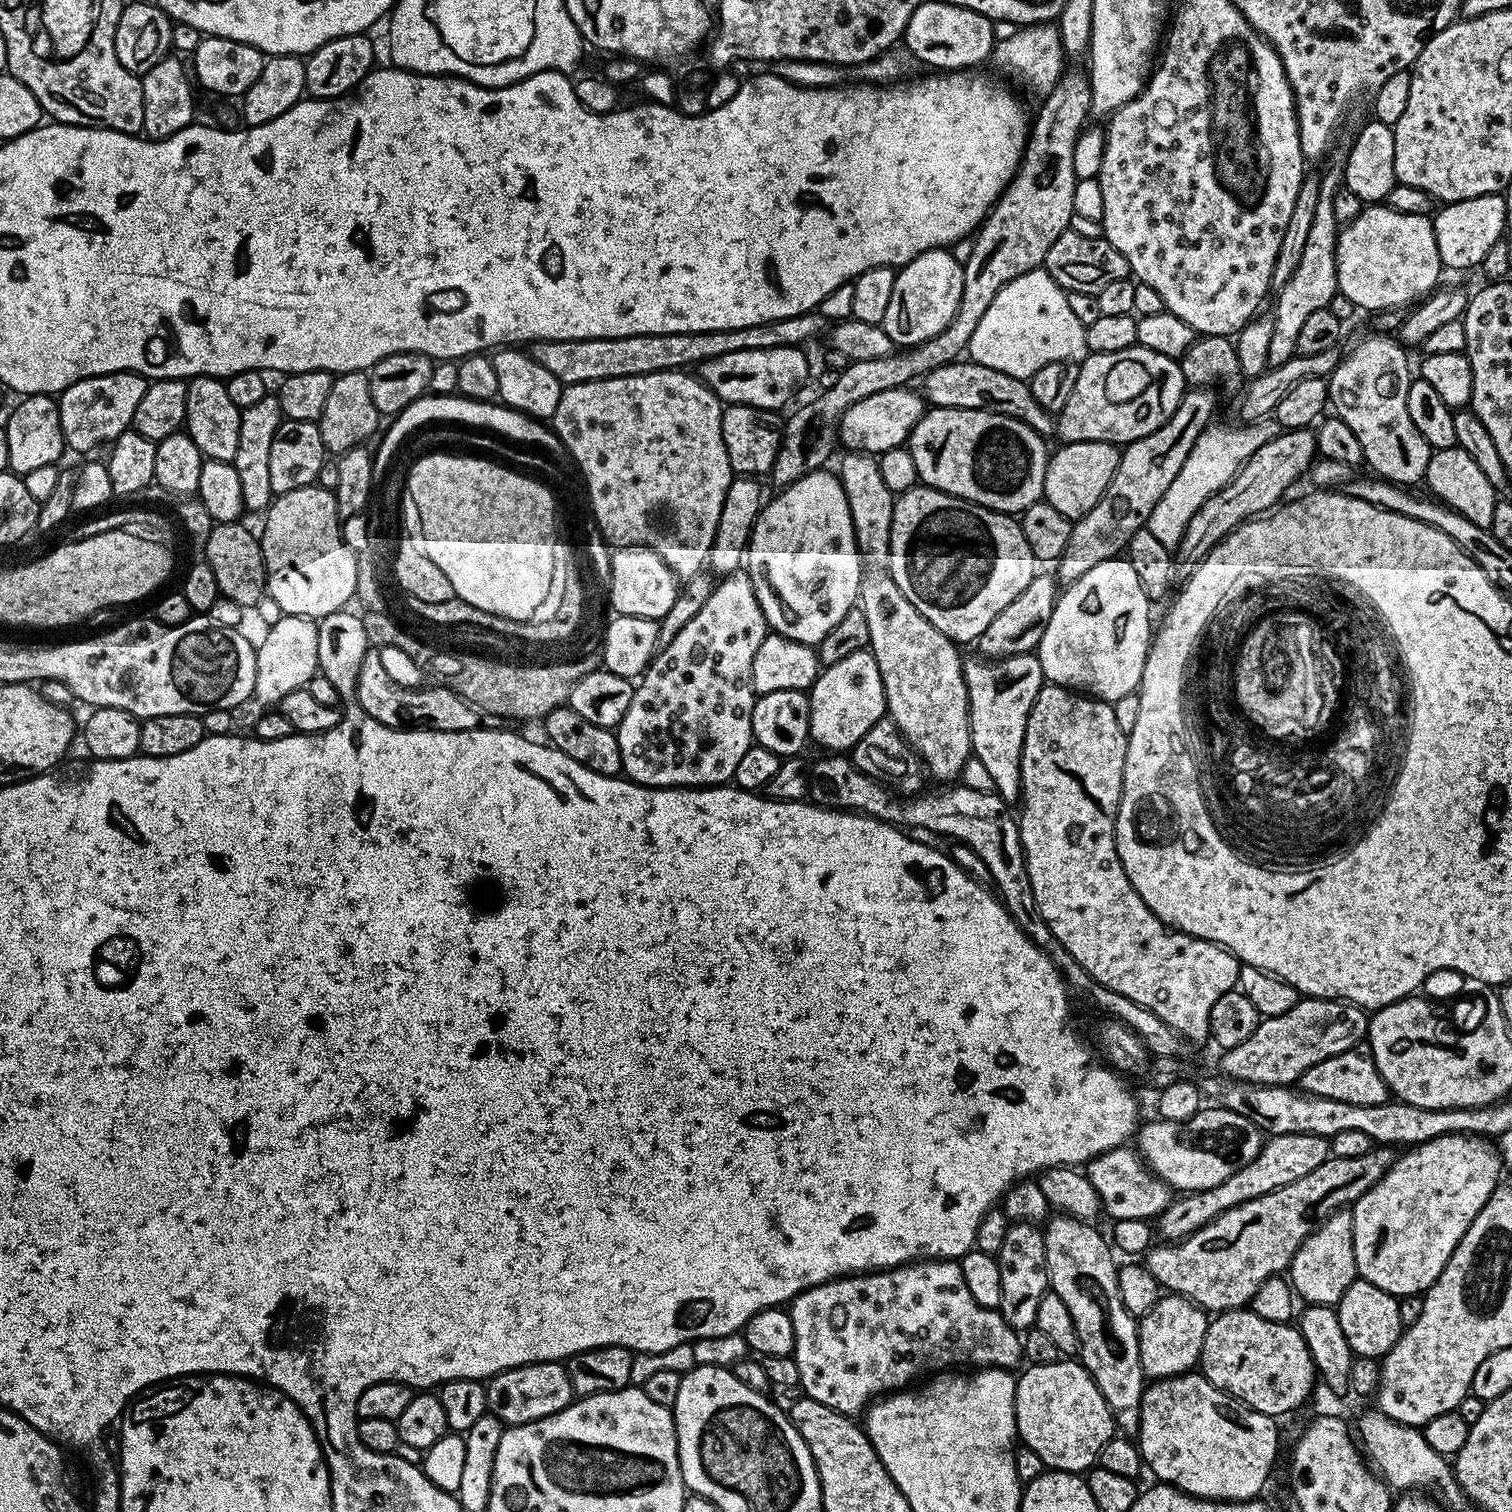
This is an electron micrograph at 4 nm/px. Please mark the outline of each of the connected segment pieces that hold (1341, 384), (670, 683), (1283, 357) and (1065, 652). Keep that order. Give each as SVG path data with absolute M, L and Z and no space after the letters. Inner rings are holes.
M1375 334L1360 340L1349 352L1345 351L1340 358L1340 364L1332 371L1328 381L1328 398L1335 415L1339 416L1354 435L1358 442L1362 442L1364 459L1367 467L1372 467L1377 477L1390 480L1393 484L1401 486L1416 486L1420 484L1426 474L1426 466L1430 462L1433 449L1418 434L1418 426L1410 418L1410 410L1406 410L1406 394L1410 390L1414 379L1414 372L1408 369L1408 356L1405 345L1399 339L1388 334Z
M747 571L732 572L713 587L710 602L706 602L706 606L702 606L702 610L698 610L698 615L691 622L686 622L686 626L682 626L682 630L678 630L678 638L674 638L674 642L663 645L653 656L646 675L635 685L636 698L630 702L630 710L626 714L626 718L622 718L618 729L620 747L629 753L636 752L636 773L634 773L636 783L645 784L648 788L707 788L724 786L732 780L734 770L738 770L738 761L742 759L742 754L746 754L746 750L750 750L754 743L751 714L758 697L752 685L754 654L758 654L758 646L762 646L762 642L770 634L760 602L761 600L754 596L754 586L750 582Z
M1339 171L1323 173L1320 176L1318 207L1314 210L1314 219L1306 237L1306 246L1302 246L1302 258L1298 258L1298 266L1294 269L1294 274L1290 274L1287 282L1279 287L1278 292L1280 294L1276 302L1276 309L1271 309L1270 312L1274 322L1274 335L1270 338L1270 354L1268 355L1268 362L1271 367L1282 366L1282 362L1286 362L1291 356L1296 355L1298 333L1302 330L1306 318L1310 318L1310 314L1315 314L1317 310L1329 307L1331 299L1338 292L1338 270L1336 269L1336 233L1338 225L1334 216L1334 202L1332 200L1341 187L1342 176Z
M1127 558L1098 562L1098 566L1086 570L1078 582L1067 585L1059 593L1046 634L1040 639L1038 655L1045 681L1109 702L1136 692L1140 687L1142 666L1146 666L1148 645L1154 635L1154 620L1152 624L1148 608L1150 602L1142 590L1142 582L1138 582L1138 574L1134 574L1134 566L1130 566Z

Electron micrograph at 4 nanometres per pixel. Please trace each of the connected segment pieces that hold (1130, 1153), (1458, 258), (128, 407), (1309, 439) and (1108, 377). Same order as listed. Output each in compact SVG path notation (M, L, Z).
M1128 1146L1111 1148L1102 1154L1098 1154L1093 1160L1088 1161L1086 1165L1086 1175L1090 1186L1094 1186L1094 1190L1100 1199L1100 1207L1103 1215L1112 1216L1113 1221L1122 1218L1142 1218L1151 1221L1166 1210L1166 1206L1171 1204L1174 1199L1173 1189L1163 1184L1157 1176L1153 1176L1152 1171L1148 1169L1148 1165L1140 1159L1140 1153Z
M1486 194L1478 198L1466 198L1453 204L1444 204L1432 220L1434 238L1438 242L1440 263L1448 268L1475 269L1486 258L1490 246L1505 235L1504 223L1508 220L1508 204L1500 194Z
M111 372L74 382L58 396L65 445L71 451L73 448L76 452L88 452L99 444L107 445L129 431L134 410L138 410L138 402L142 394L146 394L148 385L149 381L136 372Z
M1311 427L1281 431L1266 446L1258 446L1248 461L1240 465L1235 478L1198 506L1198 514L1190 518L1180 547L1175 549L1175 559L1181 565L1195 566L1245 520L1255 520L1273 511L1285 499L1284 491L1311 469L1317 456L1316 434Z
M1133 346L1127 348L1126 350L1118 350L1117 352L1094 352L1084 357L1083 360L1079 361L1080 369L1078 370L1078 382L1074 382L1074 390L1070 390L1070 398L1066 398L1066 406L1062 406L1062 410L1059 414L1055 417L1054 420L1054 432L1055 435L1058 437L1061 436L1061 441L1064 444L1073 444L1074 442L1106 442L1107 444L1115 444L1117 446L1123 446L1125 444L1133 444L1138 438L1142 438L1146 434L1150 434L1154 430L1158 430L1158 426L1162 426L1169 420L1170 417L1174 414L1174 410L1178 410L1178 406L1180 405L1180 400L1185 394L1186 385L1184 382L1184 375L1182 374L1182 370L1180 369L1179 363L1177 361L1172 360L1166 354L1158 354L1154 350L1146 350L1145 348L1141 348L1139 346Z

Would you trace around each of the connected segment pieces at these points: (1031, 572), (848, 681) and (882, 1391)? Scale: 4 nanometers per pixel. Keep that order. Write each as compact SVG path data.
M917 486L895 497L894 518L890 526L890 550L886 561L892 581L910 598L914 610L957 645L979 641L982 630L1030 586L1038 574L1036 555L1022 534L1019 523L1009 513L995 512L969 500Z
M871 651L846 654L842 662L827 665L811 686L809 700L811 739L836 754L847 753L874 726L885 719L884 687L878 662Z
M920 1258L897 1268L838 1276L799 1292L790 1302L790 1315L794 1322L794 1359L803 1395L853 1418L859 1417L873 1400L915 1385L919 1376L945 1370L1012 1370L1022 1360L1021 1333L1011 1328L997 1309L974 1302L974 1294L966 1287L966 1278L962 1278L955 1260Z

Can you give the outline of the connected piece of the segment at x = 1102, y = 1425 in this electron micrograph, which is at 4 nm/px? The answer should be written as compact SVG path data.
M1061 1358L1050 1366L1033 1364L1025 1369L1016 1382L1016 1431L1023 1447L1034 1450L1045 1469L1087 1473L1099 1461L1102 1446L1117 1431L1106 1398L1075 1359Z

